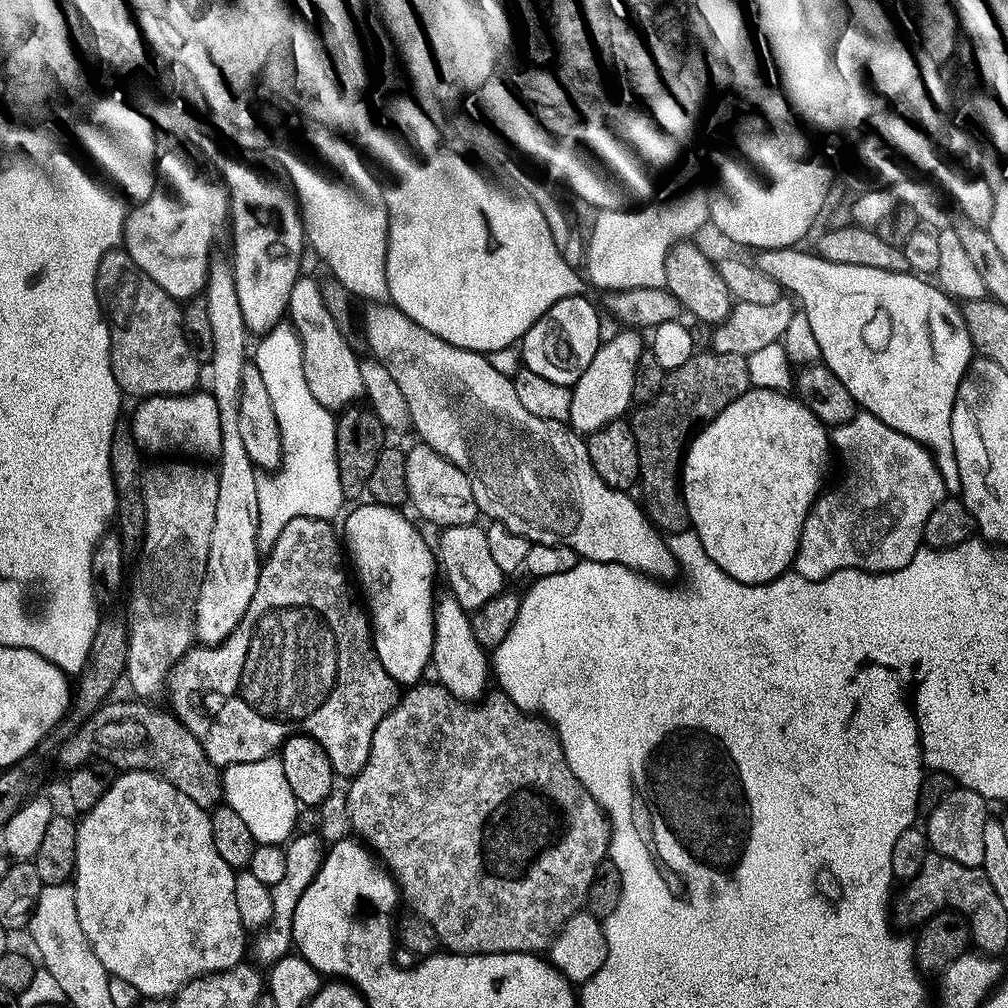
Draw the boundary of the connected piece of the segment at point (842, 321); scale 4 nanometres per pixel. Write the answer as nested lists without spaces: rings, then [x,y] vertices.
[[[793,246],[790,248],[757,251],[755,253],[756,258],[754,258],[755,268],[760,270],[762,274],[777,280],[785,293],[793,292],[793,294],[788,294],[795,297],[798,301],[799,311],[804,312],[807,321],[810,322],[810,331],[813,332],[814,339],[818,342],[820,360],[825,368],[829,368],[840,379],[842,386],[846,386],[846,390],[850,390],[850,394],[856,400],[857,405],[863,411],[874,413],[886,426],[898,430],[898,434],[906,434],[906,438],[914,438],[914,442],[918,442],[922,447],[927,448],[942,474],[945,493],[950,496],[960,495],[961,475],[958,473],[958,458],[954,454],[954,442],[952,441],[952,411],[954,410],[956,395],[958,394],[958,386],[968,370],[968,365],[974,359],[974,351],[970,334],[967,333],[966,324],[963,321],[961,309],[958,307],[957,301],[948,296],[935,283],[929,282],[925,277],[913,274],[911,271],[891,272],[890,270],[875,269],[871,266],[844,265],[838,262],[827,261],[820,256],[811,254],[809,251],[806,253],[801,250],[801,247]]]

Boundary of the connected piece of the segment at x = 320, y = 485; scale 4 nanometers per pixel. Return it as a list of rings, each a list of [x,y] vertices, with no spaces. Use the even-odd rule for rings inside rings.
[[[291,323],[276,324],[269,332],[259,337],[254,363],[266,382],[266,391],[278,414],[278,430],[282,438],[280,467],[269,480],[261,479],[257,486],[257,538],[261,549],[274,546],[278,534],[290,518],[318,516],[333,518],[341,515],[340,507],[346,504],[342,486],[338,482],[338,462],[336,461],[336,421],[337,417],[306,386],[304,359],[300,335]]]

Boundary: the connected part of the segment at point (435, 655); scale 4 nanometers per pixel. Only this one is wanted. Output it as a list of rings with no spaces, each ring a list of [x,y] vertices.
[[[445,595],[445,600],[435,605],[436,609],[436,637],[432,647],[430,661],[431,671],[436,671],[435,679],[454,698],[476,702],[489,691],[490,685],[490,656],[482,646],[472,637],[472,622],[469,613],[451,595]]]

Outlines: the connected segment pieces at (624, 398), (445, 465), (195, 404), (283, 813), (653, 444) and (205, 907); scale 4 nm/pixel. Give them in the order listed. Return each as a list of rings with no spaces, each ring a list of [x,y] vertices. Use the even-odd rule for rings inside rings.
[[[625,327],[617,331],[614,338],[601,343],[589,366],[570,388],[572,397],[568,403],[567,423],[573,432],[577,434],[597,432],[612,420],[621,419],[633,407],[634,374],[646,350],[645,337],[643,340],[640,336],[643,335],[637,329]]]
[[[416,442],[412,449],[407,449],[406,486],[411,507],[416,507],[422,519],[440,524],[441,529],[477,523],[478,509],[474,502],[474,490],[470,490],[466,474],[462,474],[454,462],[438,454],[429,444]]]
[[[197,390],[186,396],[150,396],[139,401],[130,427],[136,445],[145,453],[165,452],[168,458],[219,457],[222,450],[222,423],[218,403],[208,390]]]
[[[269,758],[258,762],[232,764],[223,769],[222,775],[223,803],[242,817],[242,822],[246,822],[246,830],[254,834],[257,844],[283,845],[297,831],[298,805],[290,786],[286,786],[286,774],[282,774],[279,759]]]
[[[700,350],[686,362],[682,362],[682,366],[678,366],[677,369],[669,371],[665,375],[662,390],[658,390],[658,394],[649,404],[637,407],[631,413],[630,423],[638,450],[638,466],[640,467],[638,488],[644,491],[642,507],[648,515],[648,519],[660,529],[661,533],[687,532],[690,528],[688,513],[684,511],[682,495],[682,461],[692,437],[714,418],[718,418],[718,414],[722,414],[722,410],[726,410],[726,406],[747,392],[749,387],[747,356]]]
[[[124,770],[113,779],[112,784],[98,798],[98,802],[92,808],[79,817],[76,833],[78,834],[78,846],[76,847],[76,870],[74,873],[74,887],[76,889],[76,909],[78,910],[78,922],[94,950],[98,954],[98,962],[106,966],[109,976],[117,976],[130,982],[134,990],[138,990],[144,998],[163,998],[172,996],[182,986],[199,976],[210,976],[214,972],[224,972],[227,968],[235,968],[244,957],[244,936],[246,930],[242,926],[242,918],[238,918],[238,905],[234,902],[234,882],[236,872],[226,862],[222,862],[222,854],[214,846],[214,834],[212,833],[211,815],[198,802],[190,802],[182,790],[164,780],[153,772],[137,772]]]

